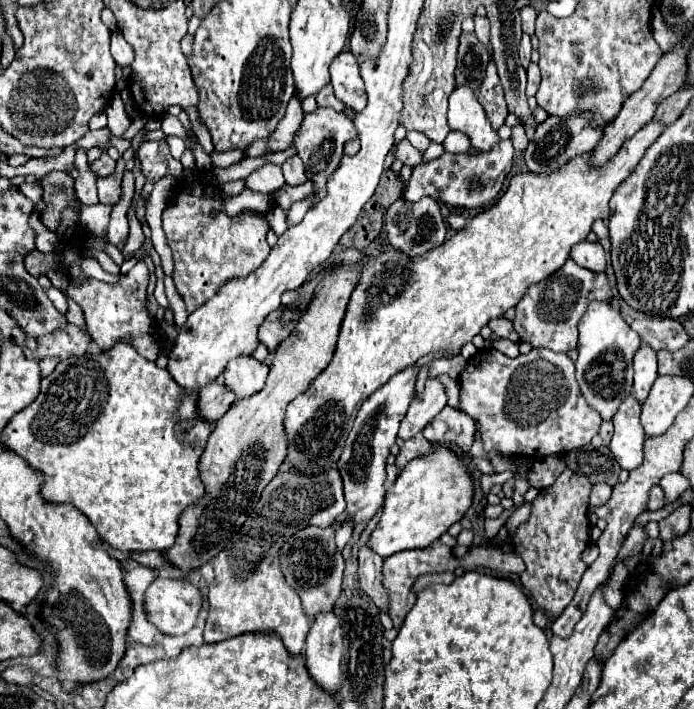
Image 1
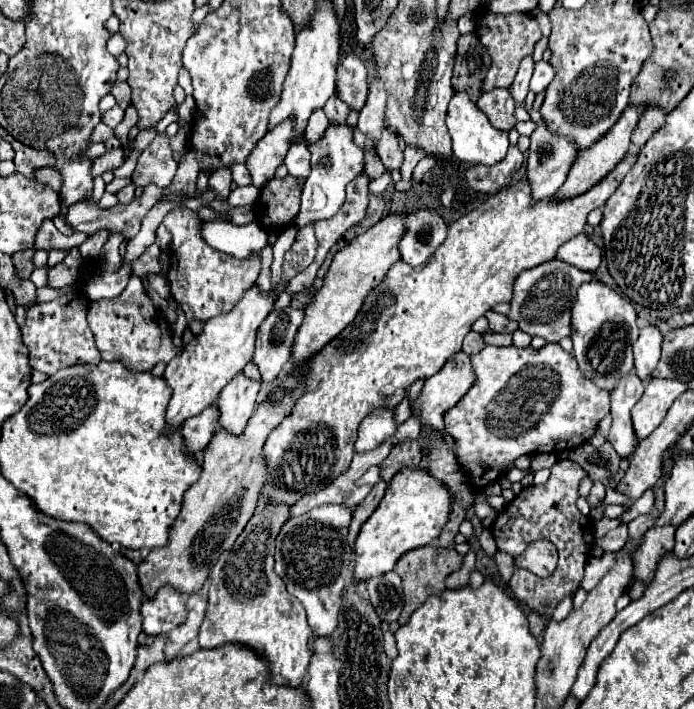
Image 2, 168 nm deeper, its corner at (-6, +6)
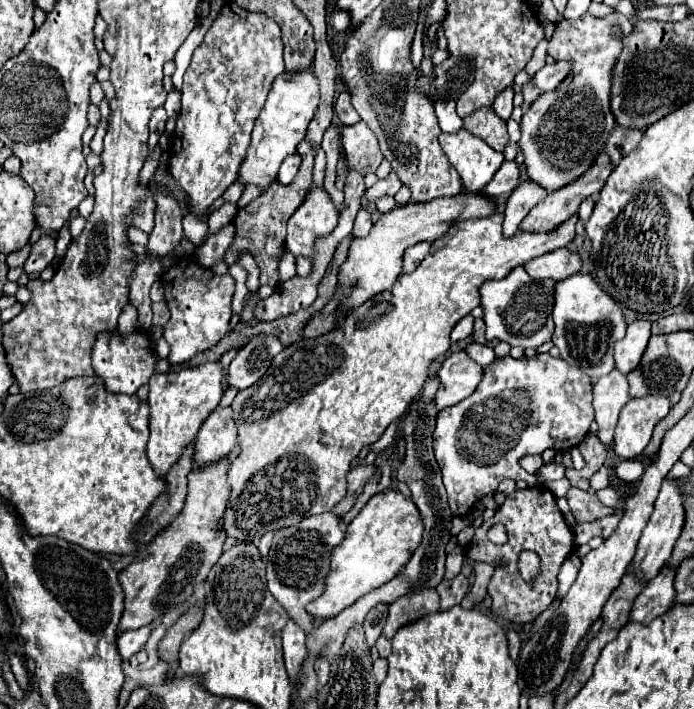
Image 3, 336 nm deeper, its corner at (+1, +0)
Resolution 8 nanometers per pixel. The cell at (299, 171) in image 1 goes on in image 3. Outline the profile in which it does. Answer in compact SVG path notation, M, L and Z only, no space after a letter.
M298 153L288 155L288 157L284 159L284 163L280 165L280 171L278 171L278 181L280 181L282 185L292 183L292 179L296 177L298 167L300 167L300 155L298 155Z

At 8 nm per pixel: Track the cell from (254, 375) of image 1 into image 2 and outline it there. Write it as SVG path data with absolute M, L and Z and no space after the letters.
M243 373L233 377L231 383L219 393L215 405L219 409L219 425L231 435L243 433L249 417L255 411L255 399L261 389L259 381L247 379Z

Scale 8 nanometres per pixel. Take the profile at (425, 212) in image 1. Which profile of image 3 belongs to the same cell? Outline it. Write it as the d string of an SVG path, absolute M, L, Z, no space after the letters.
M428 241L408 247L406 253L404 253L404 267L402 267L402 271L404 273L412 273L420 265L420 261L428 255L428 251L430 251L430 243Z

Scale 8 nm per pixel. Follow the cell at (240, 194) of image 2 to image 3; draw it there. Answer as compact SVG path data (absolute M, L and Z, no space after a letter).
M224 203L220 209L212 211L210 219L208 219L208 227L210 233L216 233L218 229L222 229L226 223L232 223L234 215L238 213L238 203Z

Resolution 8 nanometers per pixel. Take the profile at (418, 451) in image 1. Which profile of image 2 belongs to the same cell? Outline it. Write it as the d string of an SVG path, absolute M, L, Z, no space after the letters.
M405 441L405 443L393 447L389 457L381 463L381 477L385 483L389 483L393 479L393 475L399 473L401 469L405 469L405 467L417 469L419 461L421 461L419 443L417 441Z

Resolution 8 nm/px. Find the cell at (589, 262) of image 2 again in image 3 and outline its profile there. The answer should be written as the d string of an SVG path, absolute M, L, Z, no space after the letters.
M556 249L552 253L546 253L538 259L532 259L530 263L524 265L524 269L534 277L534 279L568 279L576 273L580 273L582 259L564 249Z

